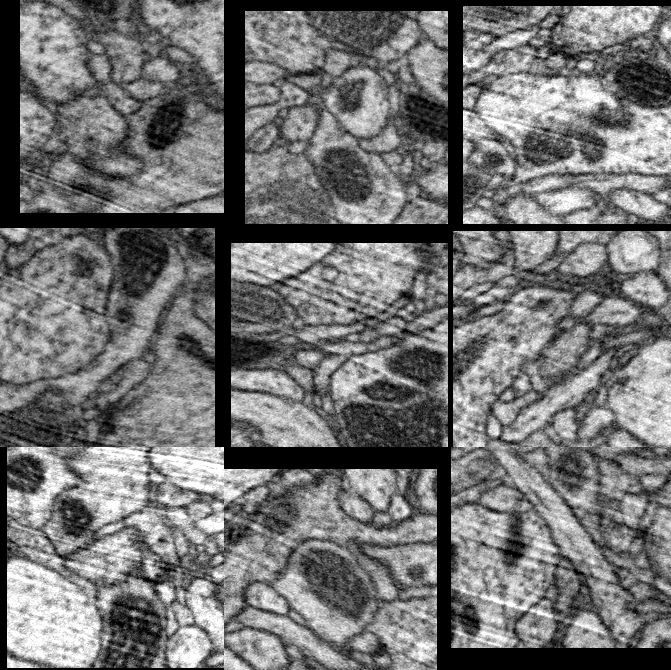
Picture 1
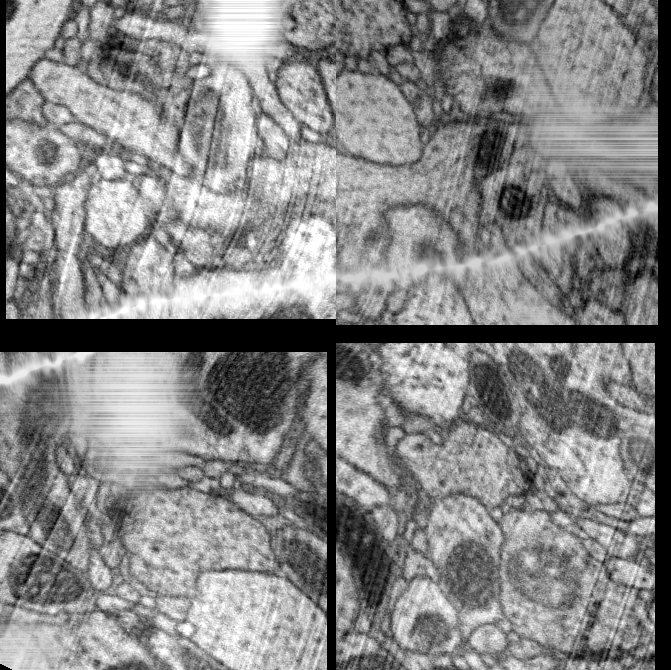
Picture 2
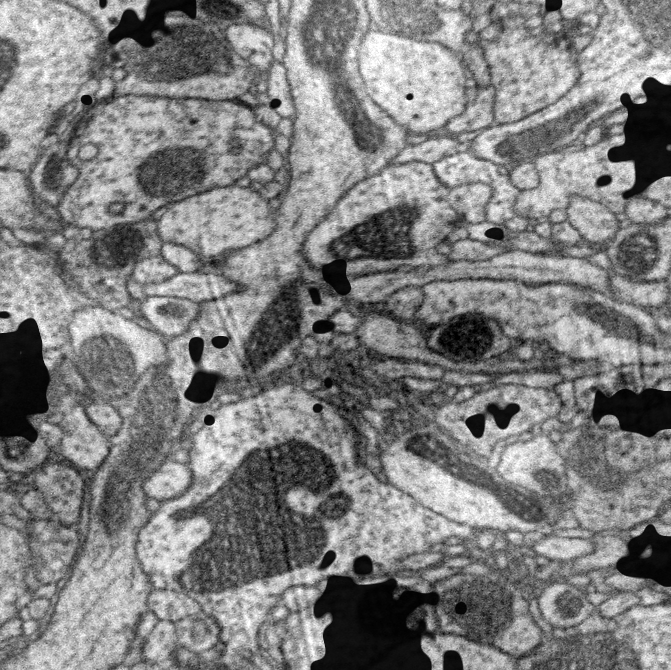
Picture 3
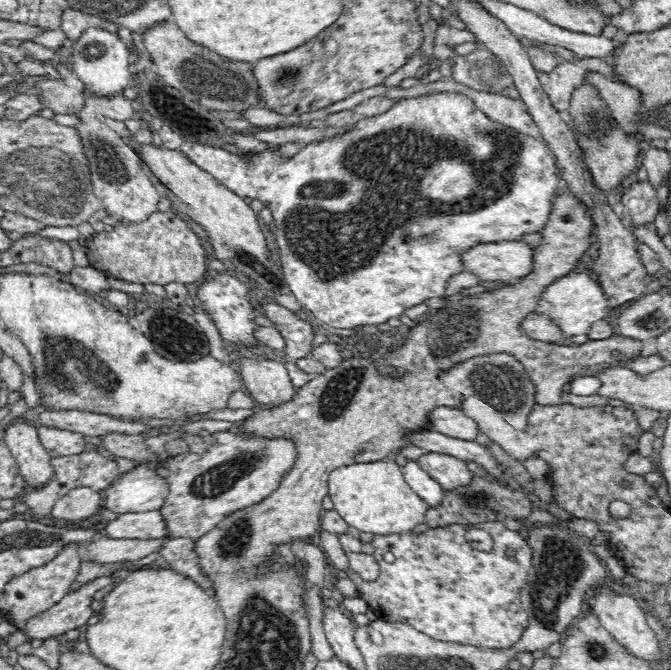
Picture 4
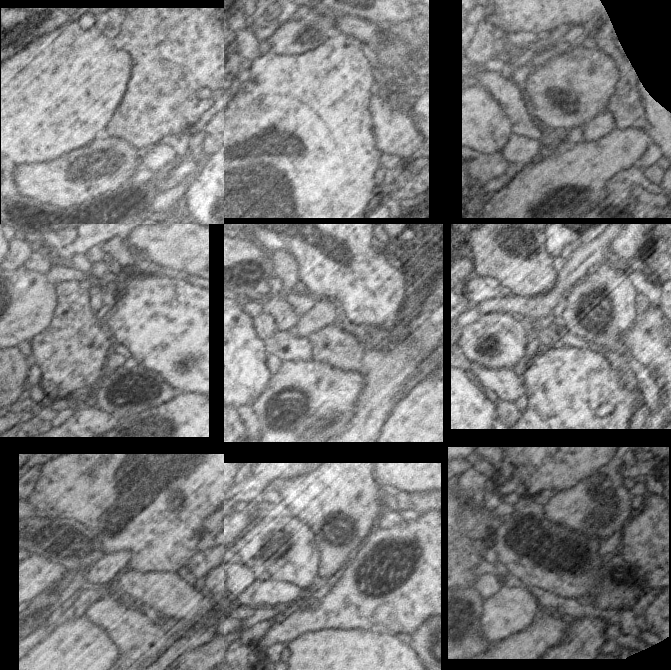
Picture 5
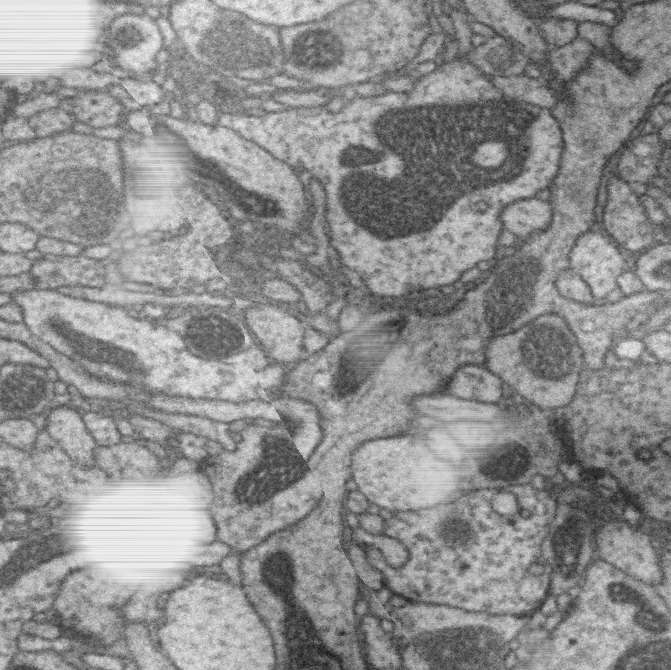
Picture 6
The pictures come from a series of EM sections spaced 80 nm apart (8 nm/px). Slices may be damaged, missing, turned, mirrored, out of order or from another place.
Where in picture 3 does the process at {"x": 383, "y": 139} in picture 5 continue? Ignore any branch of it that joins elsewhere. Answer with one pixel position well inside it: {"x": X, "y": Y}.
{"x": 170, "y": 479}

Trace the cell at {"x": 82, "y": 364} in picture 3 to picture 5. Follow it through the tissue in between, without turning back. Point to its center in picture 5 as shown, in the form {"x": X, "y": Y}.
{"x": 515, "y": 253}

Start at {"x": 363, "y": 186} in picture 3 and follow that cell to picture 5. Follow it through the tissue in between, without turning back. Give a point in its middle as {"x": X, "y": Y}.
{"x": 286, "y": 549}

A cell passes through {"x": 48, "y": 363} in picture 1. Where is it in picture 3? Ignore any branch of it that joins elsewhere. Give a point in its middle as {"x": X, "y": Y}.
{"x": 161, "y": 153}

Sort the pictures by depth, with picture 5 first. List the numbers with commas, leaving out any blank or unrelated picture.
5, 2, 1, 4, 6, 3

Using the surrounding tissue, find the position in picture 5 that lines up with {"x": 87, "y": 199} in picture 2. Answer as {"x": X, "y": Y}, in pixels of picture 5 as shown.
{"x": 500, "y": 108}

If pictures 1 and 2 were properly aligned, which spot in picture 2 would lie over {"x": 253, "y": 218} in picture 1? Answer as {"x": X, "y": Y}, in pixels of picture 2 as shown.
{"x": 570, "y": 588}

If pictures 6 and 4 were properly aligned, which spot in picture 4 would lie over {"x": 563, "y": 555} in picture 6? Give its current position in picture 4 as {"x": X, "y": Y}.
{"x": 543, "y": 604}

